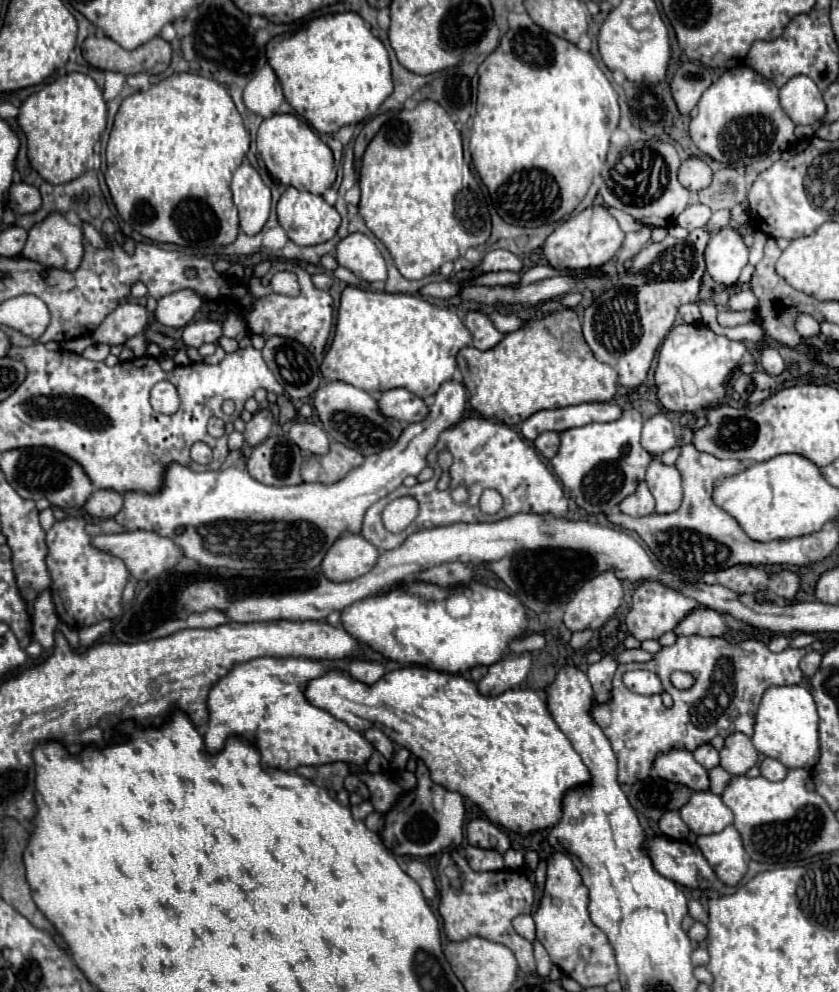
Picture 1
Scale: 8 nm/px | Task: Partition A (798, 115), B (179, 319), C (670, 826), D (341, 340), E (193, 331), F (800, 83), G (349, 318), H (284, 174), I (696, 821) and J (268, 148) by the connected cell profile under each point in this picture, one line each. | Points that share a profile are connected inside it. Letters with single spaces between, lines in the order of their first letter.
A F
B
C
D G
E
H J
I

